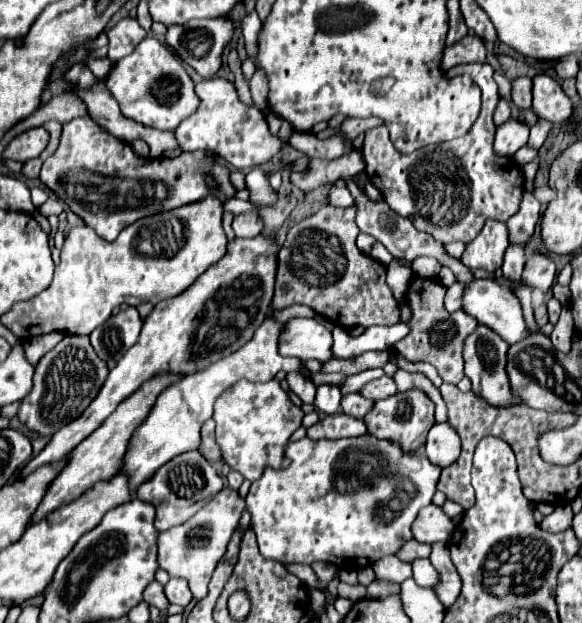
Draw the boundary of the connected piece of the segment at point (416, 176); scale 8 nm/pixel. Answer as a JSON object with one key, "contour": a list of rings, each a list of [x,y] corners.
{"contour":[[[469,63],[469,65],[459,65],[451,69],[451,73],[469,73],[473,81],[481,87],[483,91],[483,107],[479,113],[479,119],[475,121],[473,129],[459,139],[441,143],[441,145],[429,145],[421,151],[415,151],[411,155],[401,155],[395,151],[389,139],[389,131],[385,125],[369,129],[365,133],[365,143],[363,143],[363,159],[367,163],[367,177],[369,181],[379,187],[383,199],[387,205],[401,217],[407,217],[417,229],[427,231],[433,235],[439,243],[451,243],[451,241],[463,241],[469,243],[473,241],[479,231],[483,229],[487,219],[495,221],[507,221],[519,211],[519,201],[523,197],[523,173],[519,165],[515,165],[513,159],[509,157],[497,157],[493,153],[493,137],[495,137],[495,125],[493,125],[493,111],[499,103],[499,93],[497,93],[497,83],[493,81],[493,67],[489,63]]]}

